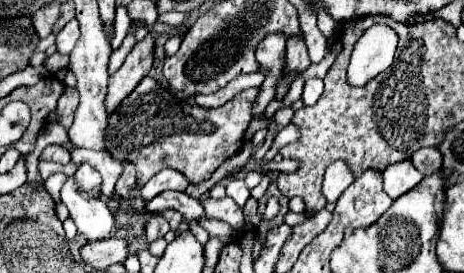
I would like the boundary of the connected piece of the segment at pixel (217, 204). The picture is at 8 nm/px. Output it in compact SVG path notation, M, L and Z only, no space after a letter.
M201 197L201 205L205 209L205 215L209 219L219 219L219 221L225 221L229 223L233 229L241 229L243 227L243 211L229 199L229 197L223 197L223 199L213 199L213 197Z

